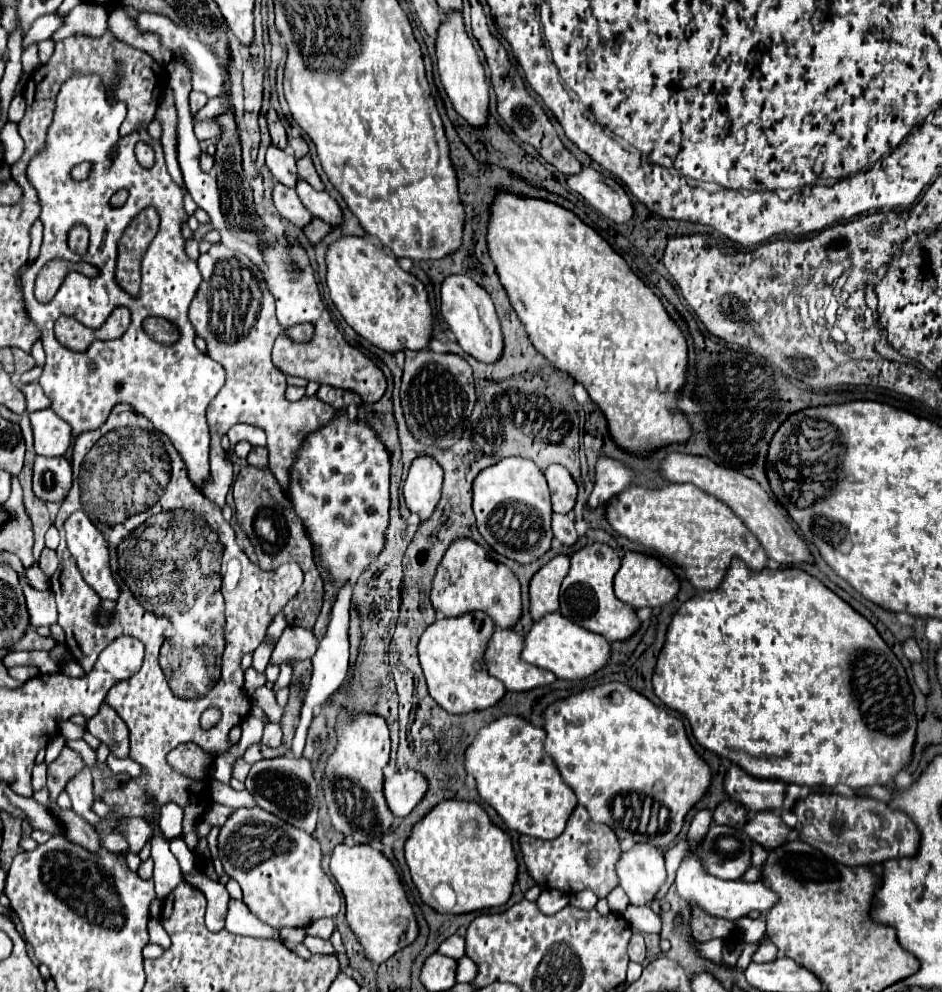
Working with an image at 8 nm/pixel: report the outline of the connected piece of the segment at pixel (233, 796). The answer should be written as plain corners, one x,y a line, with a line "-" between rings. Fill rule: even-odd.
222,785
222,791
213,791
211,793
212,802
220,803
225,806
237,809
240,807
253,807
255,805
254,797
249,791
235,791
229,785

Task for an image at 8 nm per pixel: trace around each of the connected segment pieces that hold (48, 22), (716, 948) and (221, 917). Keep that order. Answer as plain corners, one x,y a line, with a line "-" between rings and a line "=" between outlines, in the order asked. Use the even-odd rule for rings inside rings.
54,13
54,15
42,15
34,21
34,25
30,27
30,31
26,33
24,37
24,47
30,45
30,43
36,43
36,41
44,41
44,39
50,39
62,25
64,25
64,19
62,15
=
710,939
710,941
702,943
698,947
698,951
700,951
700,955
704,955
716,963
722,963
722,943
724,943
724,939
=
204,873
196,875
184,875
184,879
196,887
200,887
206,893
206,927
210,931
220,931
225,926
226,909
228,909
228,891
218,881
208,879

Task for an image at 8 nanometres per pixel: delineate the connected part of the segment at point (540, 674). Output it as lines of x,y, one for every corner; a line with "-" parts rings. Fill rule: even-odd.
494,629
496,633
490,637
490,645
486,647
484,661
488,673
500,679
508,691
528,691
532,687
540,687
552,683
554,673
530,665
520,659
522,651
522,635
514,629

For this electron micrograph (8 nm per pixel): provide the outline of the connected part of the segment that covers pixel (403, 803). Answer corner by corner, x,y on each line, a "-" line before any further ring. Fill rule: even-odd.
398,771
384,779
384,797
394,817
406,817
426,793
428,783
416,771

